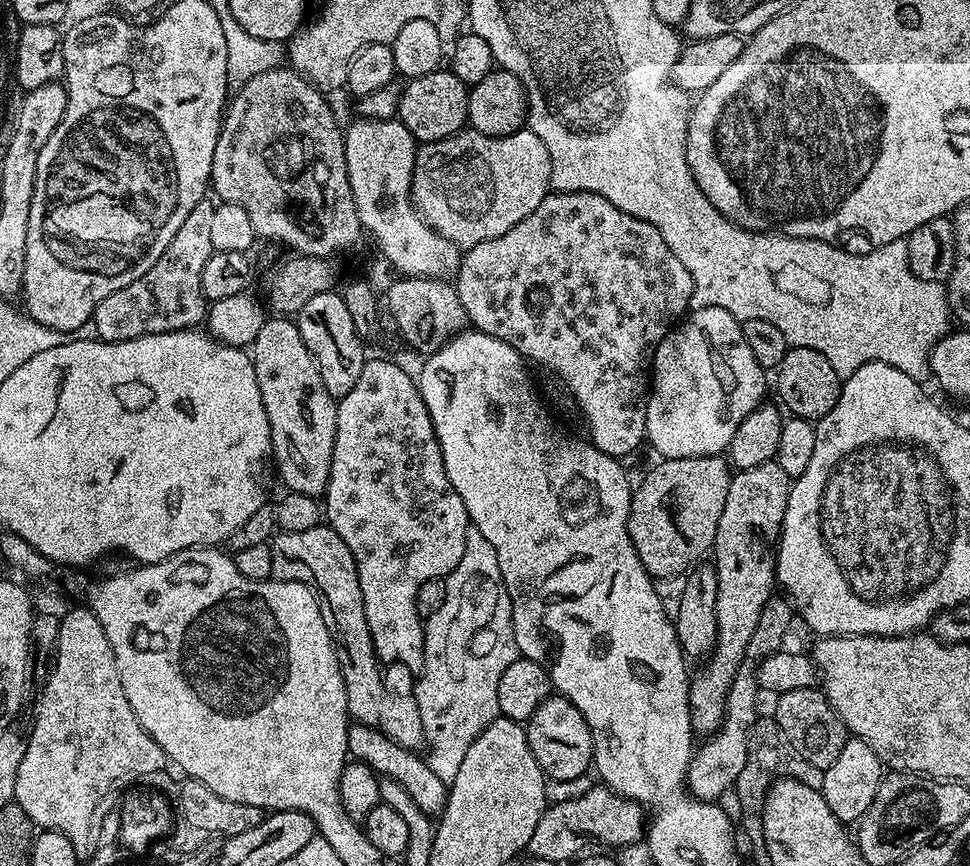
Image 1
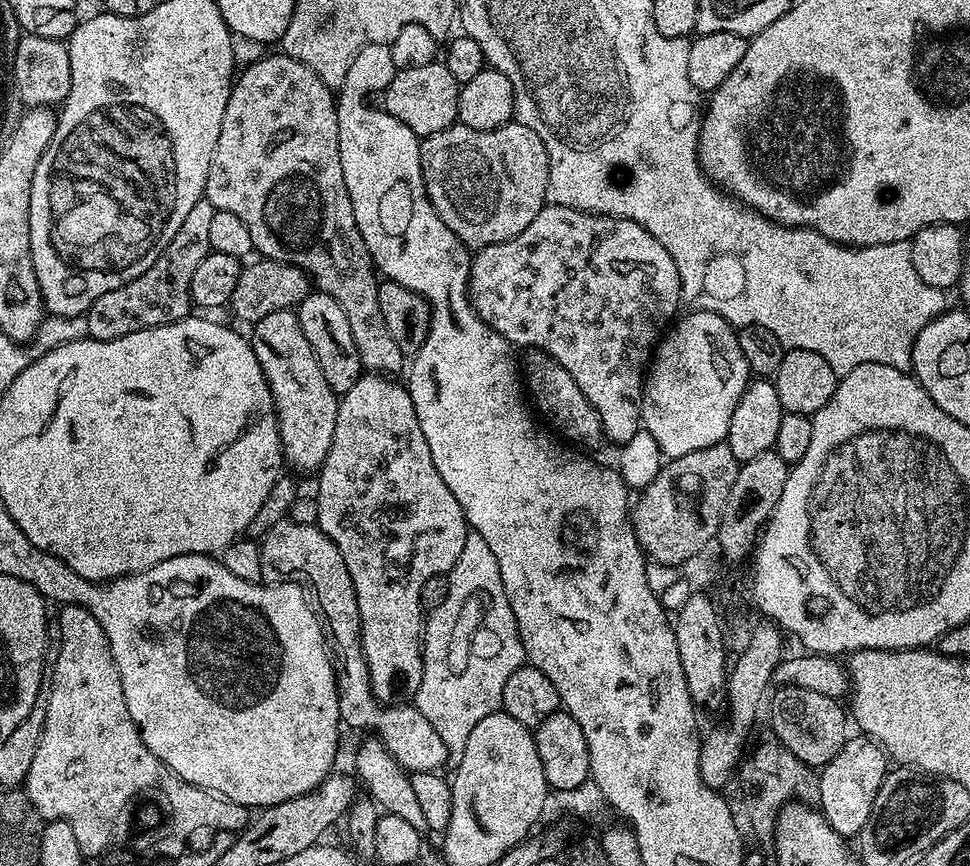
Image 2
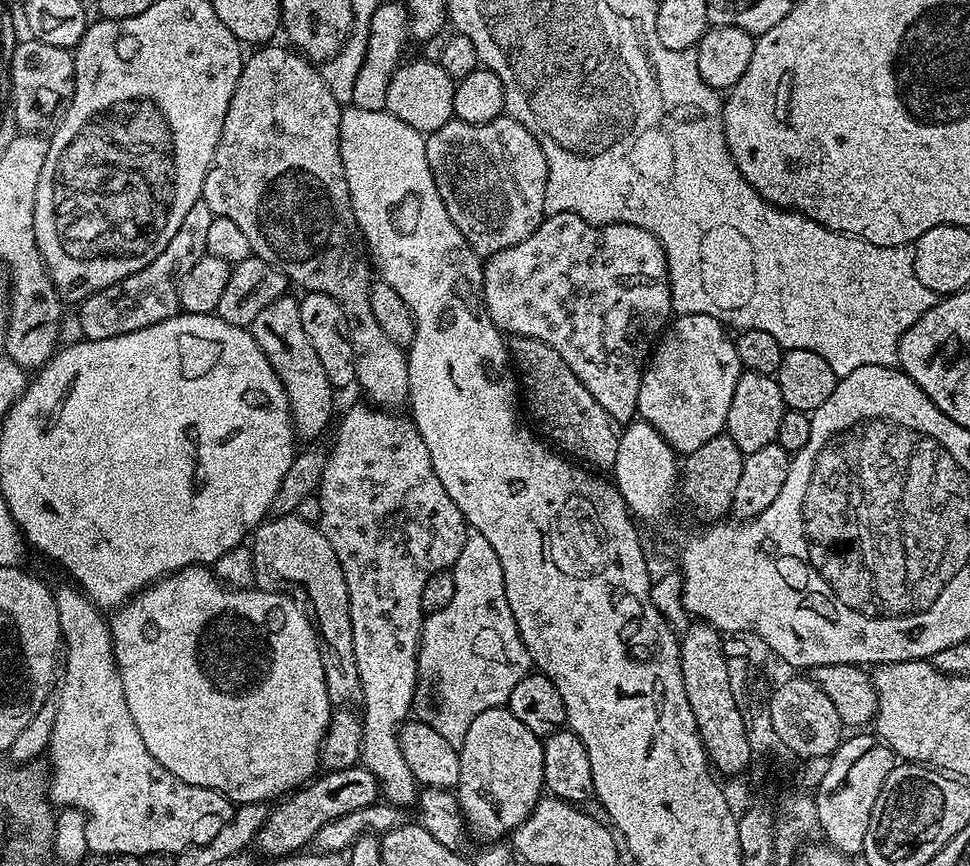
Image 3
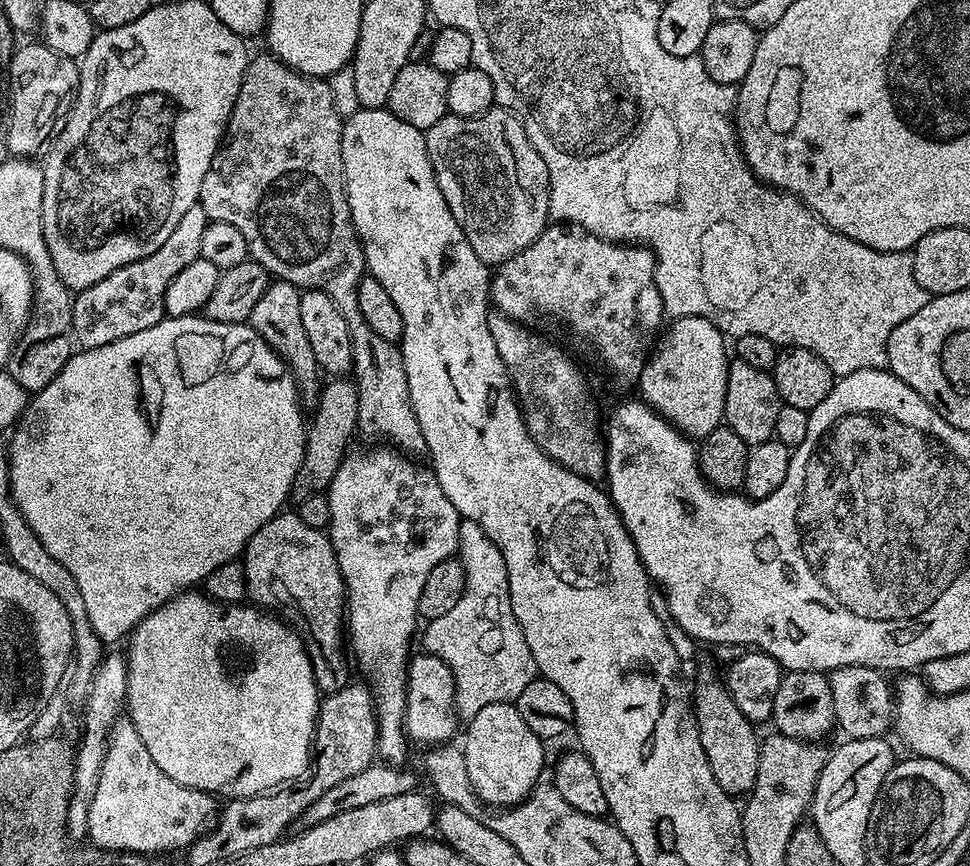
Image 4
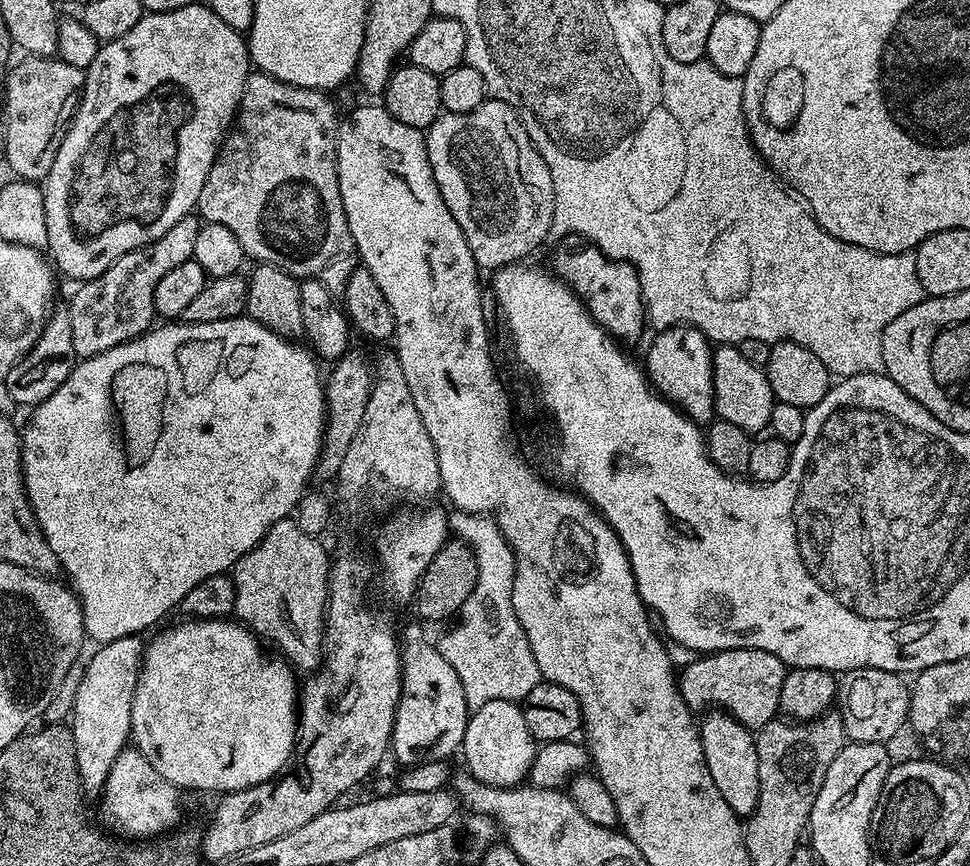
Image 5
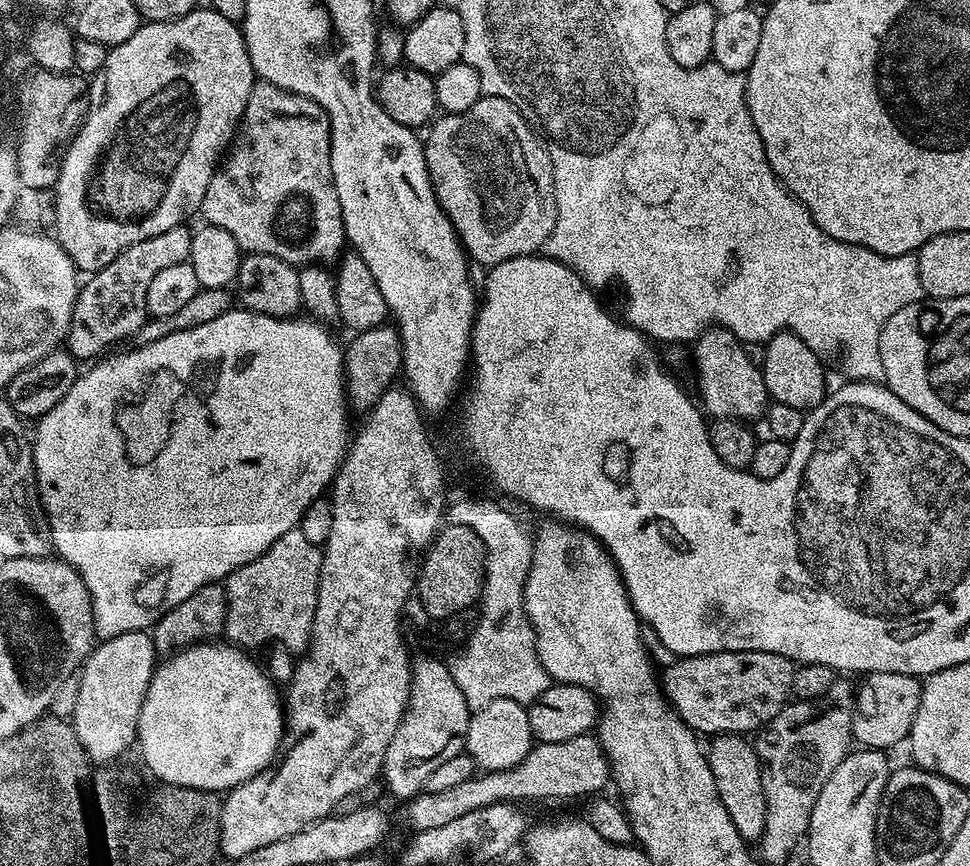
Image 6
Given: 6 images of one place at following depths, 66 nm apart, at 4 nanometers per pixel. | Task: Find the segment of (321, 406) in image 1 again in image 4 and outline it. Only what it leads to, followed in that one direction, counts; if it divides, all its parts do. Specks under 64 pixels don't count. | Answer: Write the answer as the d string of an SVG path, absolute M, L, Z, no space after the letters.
M279 278L273 279L262 294L262 298L258 298L258 303L254 305L254 310L247 323L251 324L256 333L284 359L288 371L296 380L301 401L305 405L312 406L316 404L320 395L322 371L316 364L314 349L310 346L306 329L302 324L301 293L301 289L296 285Z

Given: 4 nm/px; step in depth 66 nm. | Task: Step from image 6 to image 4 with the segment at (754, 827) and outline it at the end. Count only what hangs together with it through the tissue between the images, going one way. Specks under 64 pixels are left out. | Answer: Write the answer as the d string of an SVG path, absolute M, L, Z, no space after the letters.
M708 668L702 669L697 674L696 692L694 688L690 699L696 714L696 725L702 742L702 750L706 750L706 762L714 773L714 778L718 778L718 786L722 786L722 790L726 790L728 795L733 798L743 797L751 792L754 782L758 778L758 758L762 740L759 735L756 737L757 729L748 721L746 714L742 714L742 710L738 710L734 698L728 693L727 683L721 677L719 680Z

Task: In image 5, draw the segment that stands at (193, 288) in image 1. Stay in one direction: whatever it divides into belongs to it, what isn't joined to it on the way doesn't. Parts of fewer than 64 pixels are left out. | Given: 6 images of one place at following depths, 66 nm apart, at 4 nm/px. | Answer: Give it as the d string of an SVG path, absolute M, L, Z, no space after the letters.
M195 215L184 216L153 244L122 254L122 258L98 274L98 278L83 281L77 287L80 289L66 304L70 314L70 338L77 357L97 356L143 336L153 327L157 319L154 290L166 270L174 270L174 266L182 266L182 262L192 259L194 242L201 227L201 221Z

